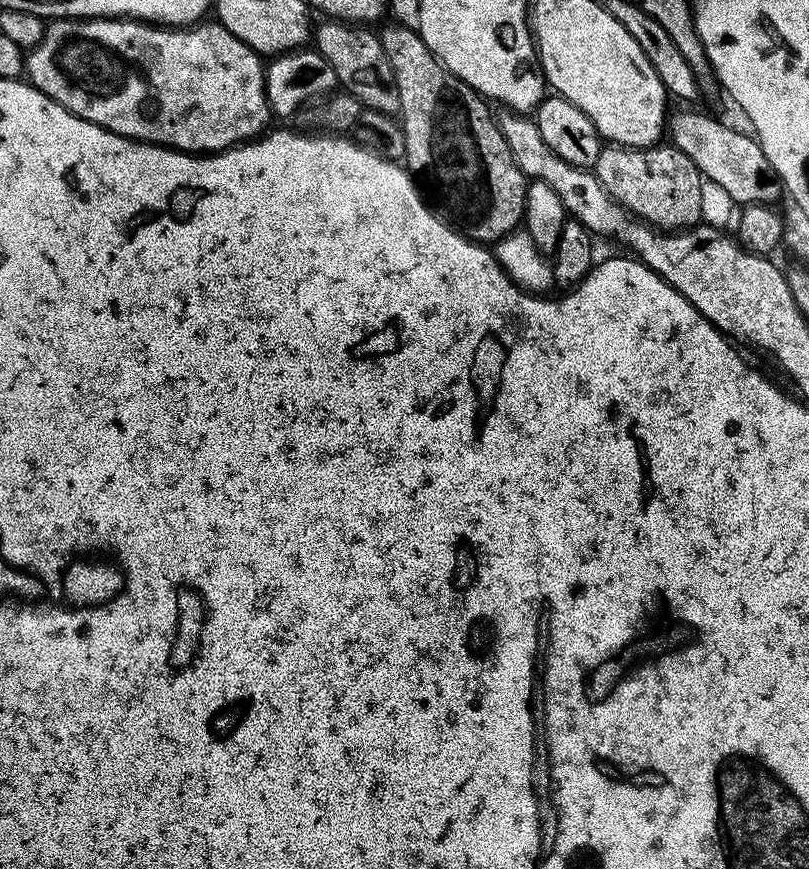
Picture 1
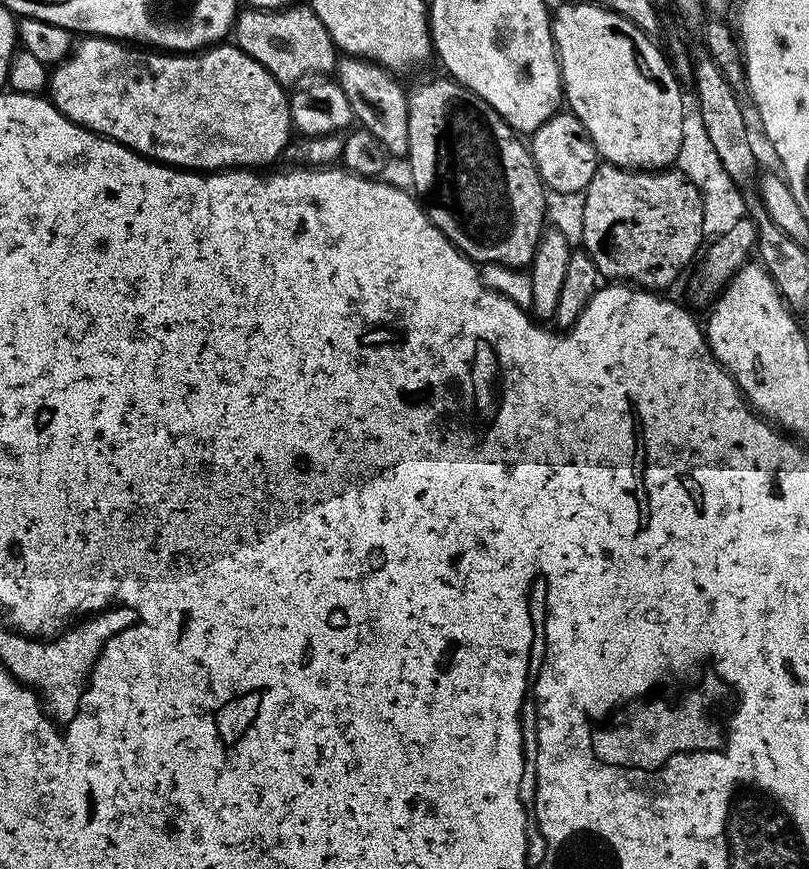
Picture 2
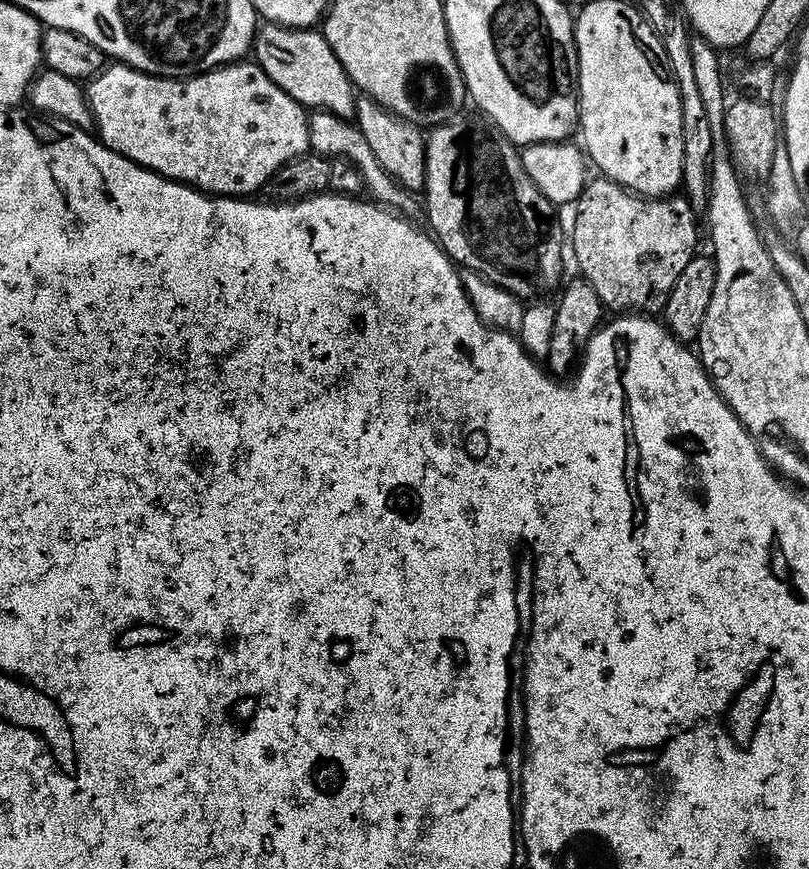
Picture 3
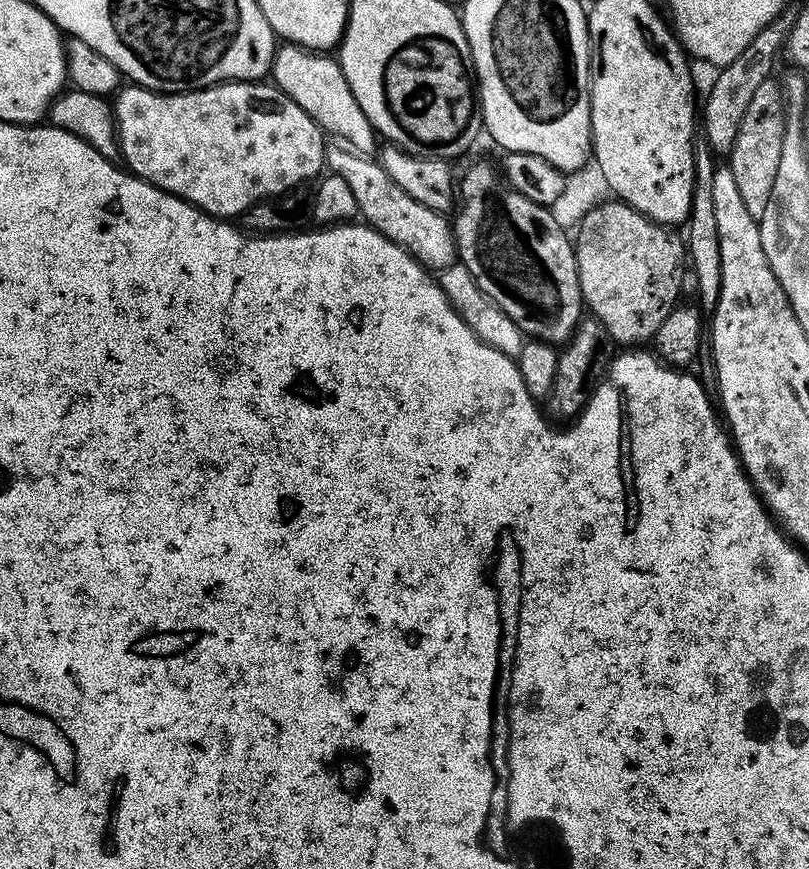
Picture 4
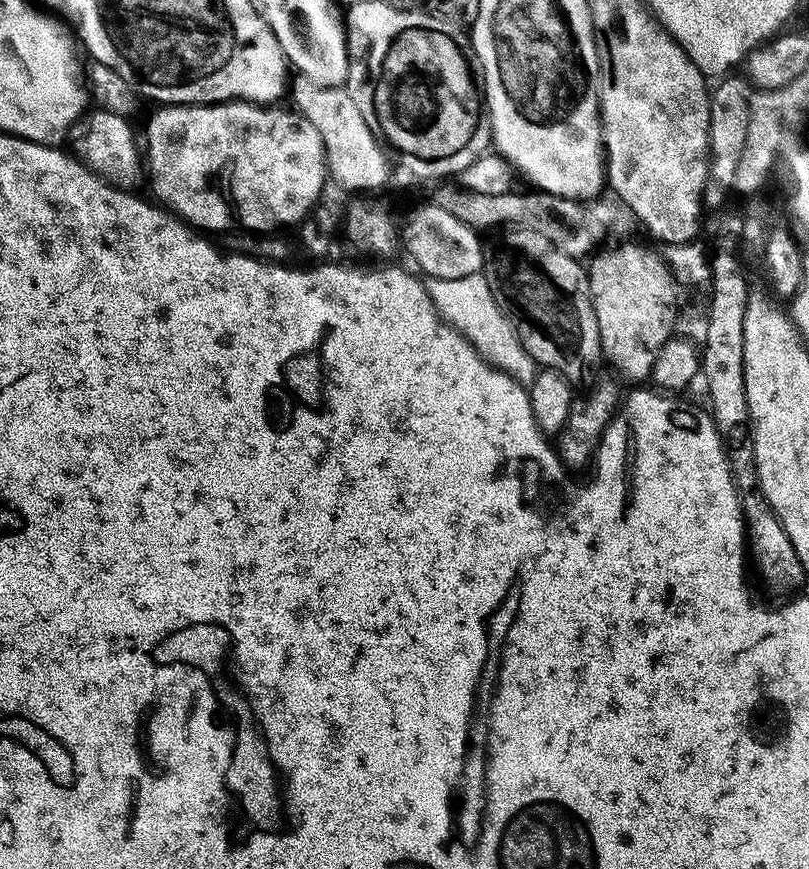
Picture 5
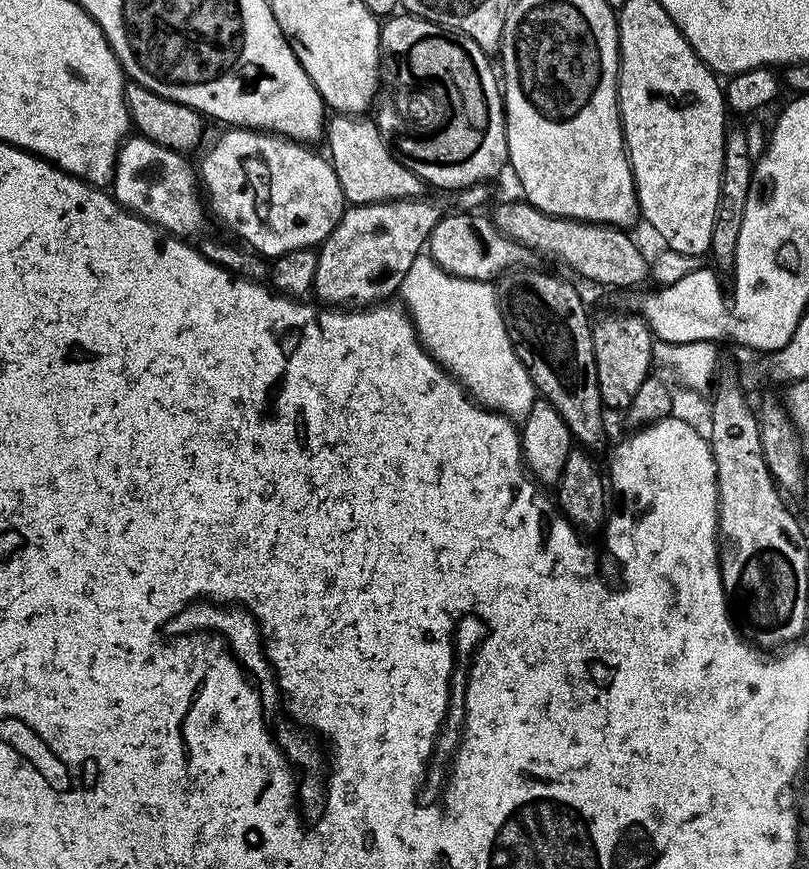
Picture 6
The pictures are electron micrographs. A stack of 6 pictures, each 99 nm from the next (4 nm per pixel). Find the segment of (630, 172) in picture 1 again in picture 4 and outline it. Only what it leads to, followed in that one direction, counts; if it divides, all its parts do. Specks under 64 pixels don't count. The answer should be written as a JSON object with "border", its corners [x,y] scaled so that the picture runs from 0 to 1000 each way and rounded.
{"border":[[[753,228],[747,234],[734,237],[722,250],[718,251],[714,266],[710,272],[710,284],[712,287],[712,305],[714,306],[714,325],[717,326],[717,337],[722,344],[726,358],[739,371],[744,371],[744,375],[749,375],[752,381],[752,391],[771,396],[766,398],[796,398],[796,396],[805,392],[813,384],[813,375],[818,375],[820,368],[823,367],[823,361],[828,361],[828,357],[834,354],[841,341],[841,321],[844,320],[845,313],[848,318],[848,285],[841,276],[834,272],[829,261],[811,258],[802,249],[794,247],[789,242],[784,242],[779,236],[773,235],[771,231],[760,228]]]}

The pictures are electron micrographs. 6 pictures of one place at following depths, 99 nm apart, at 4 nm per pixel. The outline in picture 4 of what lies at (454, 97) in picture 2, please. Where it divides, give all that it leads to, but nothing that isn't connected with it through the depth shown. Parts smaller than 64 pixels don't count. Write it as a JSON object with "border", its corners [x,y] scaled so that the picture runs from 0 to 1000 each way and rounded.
{"border":[[[583,189],[570,207],[567,204],[562,244],[564,250],[560,247],[556,257],[564,273],[566,299],[586,315],[586,325],[642,375],[649,388],[672,391],[684,398],[701,396],[719,367],[717,354],[719,359],[723,349],[717,337],[708,273],[685,253],[681,238],[655,232],[650,223],[640,223],[606,190]]]}

